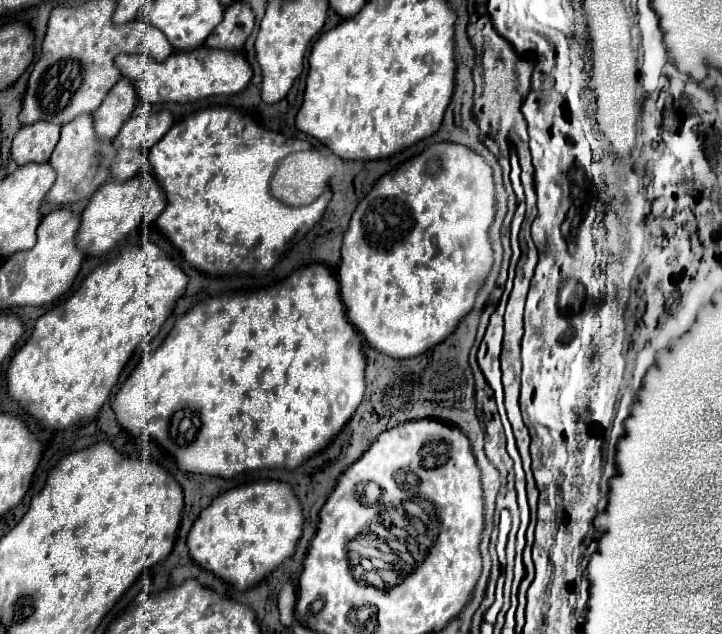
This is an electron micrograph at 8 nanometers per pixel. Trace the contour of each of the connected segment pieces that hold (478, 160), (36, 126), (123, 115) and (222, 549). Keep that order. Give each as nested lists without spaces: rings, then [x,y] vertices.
[[[432,143],[418,157],[376,181],[352,213],[342,239],[342,261],[338,269],[340,295],[348,319],[376,351],[394,359],[408,359],[436,347],[452,335],[458,321],[474,307],[474,299],[490,275],[494,257],[488,231],[494,215],[496,195],[492,169],[484,157],[466,145]]]
[[[46,121],[24,125],[12,141],[12,159],[18,165],[26,165],[30,161],[46,163],[58,143],[58,137],[60,125]]]
[[[122,77],[110,89],[106,99],[98,107],[98,111],[92,113],[96,135],[104,137],[104,139],[114,139],[114,135],[118,135],[122,123],[132,115],[136,101],[138,101],[138,93],[136,93],[134,85],[130,83],[130,79]]]
[[[258,481],[218,495],[194,521],[188,533],[188,549],[202,569],[244,591],[292,557],[302,537],[302,525],[302,505],[294,489],[282,481]]]

